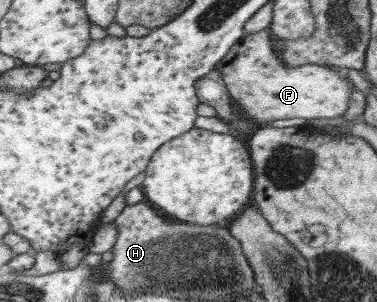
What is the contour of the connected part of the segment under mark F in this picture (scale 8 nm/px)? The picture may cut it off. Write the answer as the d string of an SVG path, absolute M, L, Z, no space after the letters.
M270 27L249 34L237 43L216 68L221 70L231 99L239 103L244 115L267 125L275 119L319 119L344 115L350 105L354 85L337 70L309 64L287 67L272 45L274 33Z

